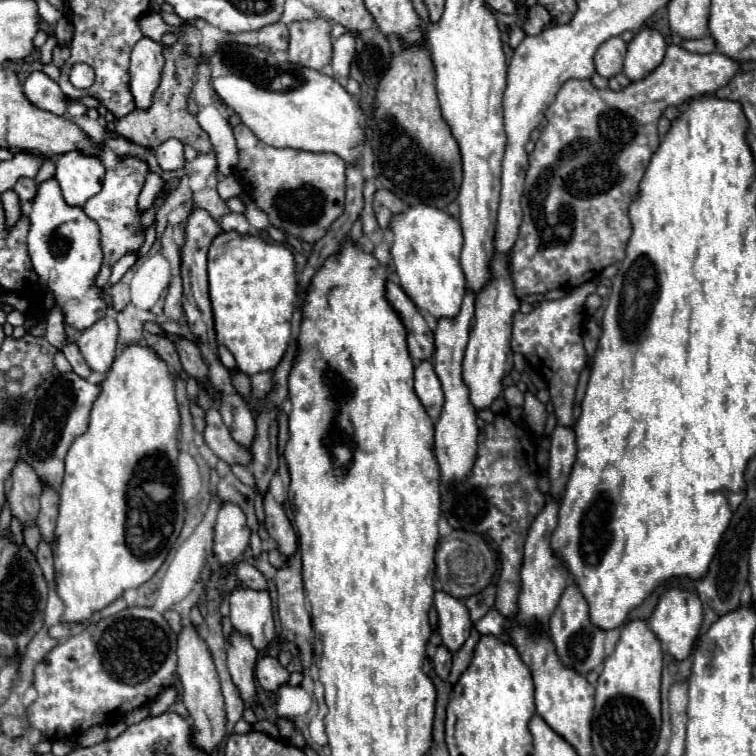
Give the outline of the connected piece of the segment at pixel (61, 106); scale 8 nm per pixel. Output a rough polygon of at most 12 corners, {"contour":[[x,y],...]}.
{"contour":[[44,72],[26,78],[24,94],[34,106],[66,114],[60,86]]}

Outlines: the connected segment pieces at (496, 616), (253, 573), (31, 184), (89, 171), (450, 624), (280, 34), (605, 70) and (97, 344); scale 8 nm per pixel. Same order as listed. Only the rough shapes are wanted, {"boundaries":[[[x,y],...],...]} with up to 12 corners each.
{"boundaries":[[[492,606],[474,626],[478,634],[500,638],[506,618]],[[248,562],[236,564],[246,588],[268,590],[268,580]],[[20,178],[14,192],[22,204],[30,204],[38,184],[32,178]],[[68,152],[54,178],[66,204],[82,208],[100,192],[100,156]],[[436,592],[440,636],[458,652],[472,622],[462,600]],[[274,22],[256,32],[264,48],[288,48],[288,26]],[[614,36],[594,54],[596,72],[612,78],[622,72],[626,42]],[[116,320],[84,330],[78,348],[94,372],[116,358]]]}

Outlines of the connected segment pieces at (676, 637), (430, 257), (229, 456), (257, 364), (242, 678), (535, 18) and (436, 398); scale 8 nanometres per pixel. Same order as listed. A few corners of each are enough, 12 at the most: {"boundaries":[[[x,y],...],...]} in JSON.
{"boundaries":[[[668,590],[648,622],[674,660],[702,626],[696,594]],[[432,206],[392,216],[404,292],[436,320],[466,294],[458,220]],[[216,408],[206,412],[204,440],[228,464],[248,466],[238,444]],[[224,232],[208,252],[216,342],[276,368],[298,290],[292,252]],[[232,632],[228,672],[248,708],[260,704],[254,684],[258,652]],[[542,6],[528,10],[526,34],[540,34],[550,24]],[[420,362],[414,388],[428,416],[436,420],[444,392],[432,362]]]}

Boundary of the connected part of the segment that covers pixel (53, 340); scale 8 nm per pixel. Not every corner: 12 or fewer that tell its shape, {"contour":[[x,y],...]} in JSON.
{"contour":[[56,306],[48,316],[46,340],[58,350],[68,344]]}

